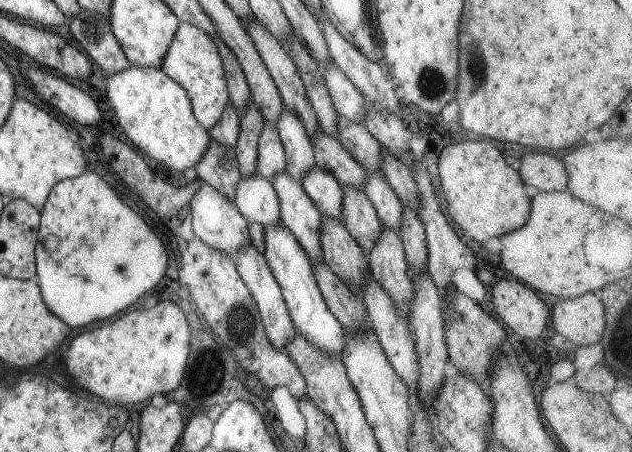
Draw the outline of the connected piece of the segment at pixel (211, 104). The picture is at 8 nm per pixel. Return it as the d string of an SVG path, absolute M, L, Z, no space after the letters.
M179 22L179 29L175 33L175 39L171 41L167 55L163 57L161 71L175 80L189 95L195 119L205 129L215 127L219 119L225 113L225 107L229 105L230 95L228 93L225 77L225 67L219 49L213 38L194 25Z

